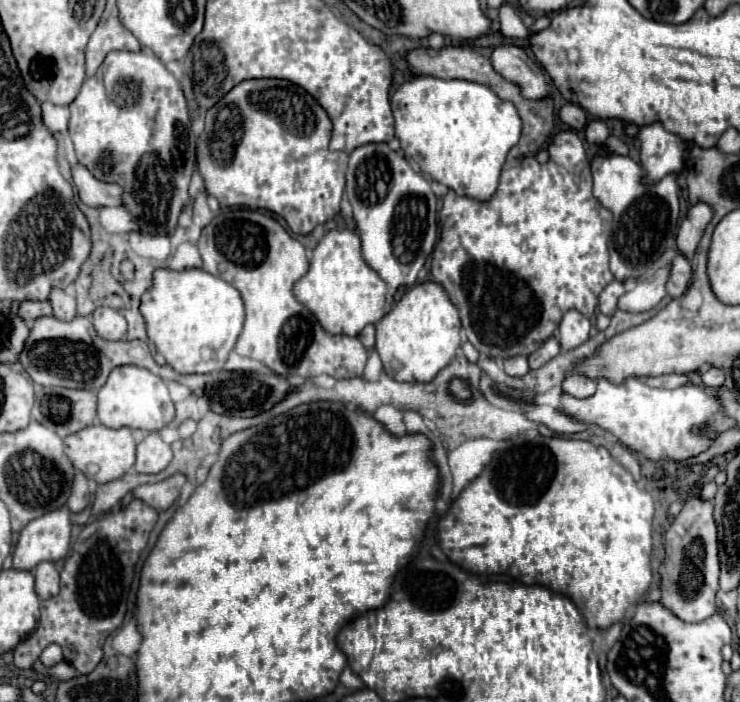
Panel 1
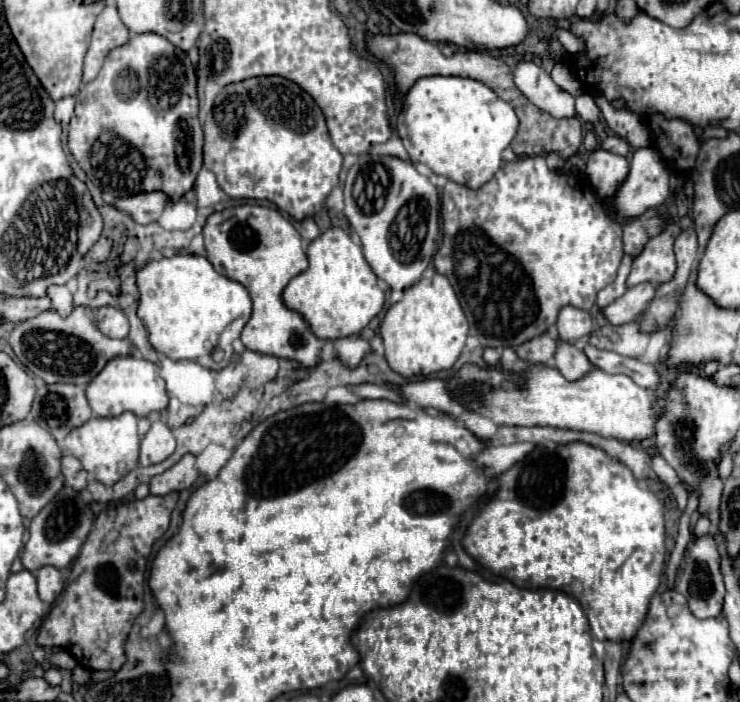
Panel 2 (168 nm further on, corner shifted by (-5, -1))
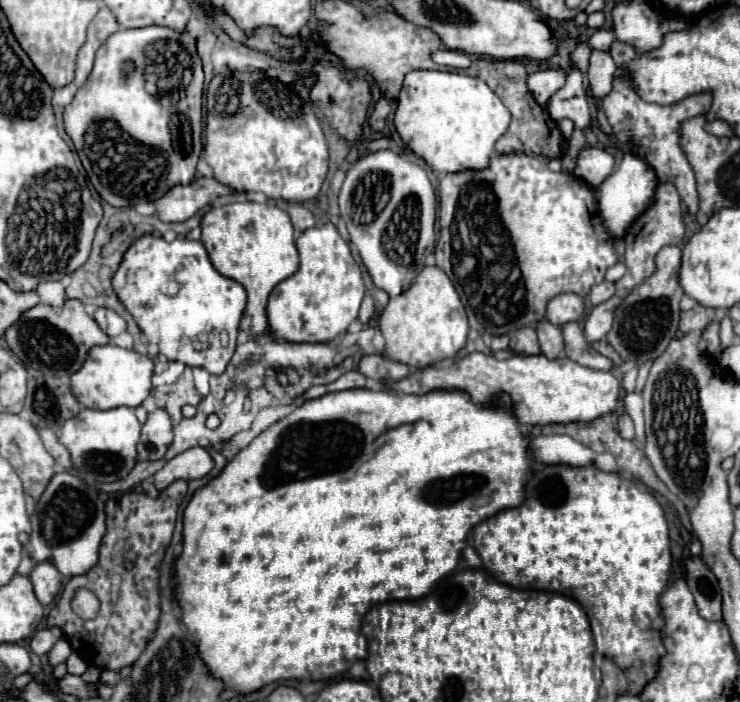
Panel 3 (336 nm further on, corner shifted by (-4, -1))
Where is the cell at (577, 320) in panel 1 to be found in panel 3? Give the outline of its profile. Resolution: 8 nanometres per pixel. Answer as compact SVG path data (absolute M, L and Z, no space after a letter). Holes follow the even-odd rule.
M561 293L547 303L547 319L557 327L569 321L581 321L583 315L585 303L583 297L577 293Z

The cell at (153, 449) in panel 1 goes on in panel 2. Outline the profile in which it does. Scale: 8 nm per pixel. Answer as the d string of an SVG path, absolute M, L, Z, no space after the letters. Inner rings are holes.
M158 419L152 423L150 431L144 435L140 443L140 465L148 467L162 463L174 453L174 449L176 449L176 441L170 427Z

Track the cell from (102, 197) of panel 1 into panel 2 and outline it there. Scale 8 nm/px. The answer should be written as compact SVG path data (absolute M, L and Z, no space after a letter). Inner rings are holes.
M138 193L130 197L120 197L112 205L120 211L126 211L136 223L152 223L170 203L160 193Z

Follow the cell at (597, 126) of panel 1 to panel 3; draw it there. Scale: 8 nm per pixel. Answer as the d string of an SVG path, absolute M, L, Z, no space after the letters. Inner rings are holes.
M585 147L581 149L575 165L575 175L589 183L591 187L599 187L607 175L613 171L613 157L597 147Z

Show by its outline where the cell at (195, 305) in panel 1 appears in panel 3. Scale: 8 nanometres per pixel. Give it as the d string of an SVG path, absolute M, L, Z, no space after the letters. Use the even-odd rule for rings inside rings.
M141 235L123 255L117 273L113 275L113 291L125 309L133 315L139 329L147 335L149 343L159 347L159 353L169 361L181 361L189 367L207 369L213 375L221 375L235 353L235 341L239 333L239 319L243 315L247 293L241 283L215 271L201 241L173 239L165 241L161 235Z

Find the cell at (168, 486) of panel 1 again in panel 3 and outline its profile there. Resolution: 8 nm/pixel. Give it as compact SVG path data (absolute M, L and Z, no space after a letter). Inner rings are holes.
M191 447L183 453L175 455L171 461L165 463L165 467L161 471L155 473L155 487L159 491L163 491L177 479L183 479L183 481L201 479L213 469L213 465L215 463L205 447Z

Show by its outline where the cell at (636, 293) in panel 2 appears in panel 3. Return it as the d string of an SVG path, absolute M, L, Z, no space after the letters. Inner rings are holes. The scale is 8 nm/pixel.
M613 295L609 301L593 307L593 311L589 313L585 325L583 325L583 333L587 343L595 343L601 341L603 335L607 335L607 331L611 329L611 319L615 313L615 307L623 301L621 295Z

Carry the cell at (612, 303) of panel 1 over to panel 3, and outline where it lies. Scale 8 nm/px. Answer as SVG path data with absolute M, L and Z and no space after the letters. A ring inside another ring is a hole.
M607 281L593 285L591 291L589 291L589 299L591 299L593 305L599 305L599 303L607 301L613 295L615 295L615 285L613 283L607 283Z

